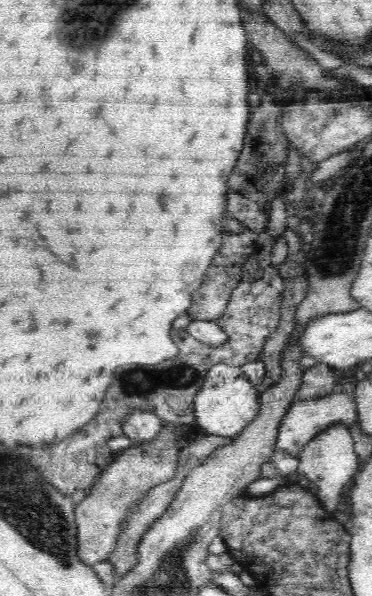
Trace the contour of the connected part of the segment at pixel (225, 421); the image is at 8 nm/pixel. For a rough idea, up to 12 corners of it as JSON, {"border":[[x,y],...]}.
{"border":[[238,366],[207,370],[196,424],[232,438],[261,409]]}

